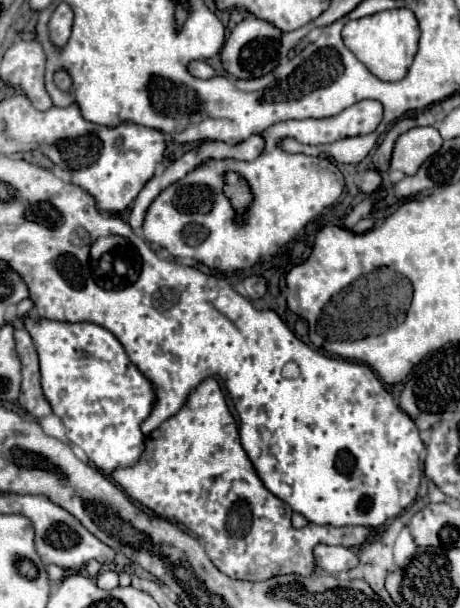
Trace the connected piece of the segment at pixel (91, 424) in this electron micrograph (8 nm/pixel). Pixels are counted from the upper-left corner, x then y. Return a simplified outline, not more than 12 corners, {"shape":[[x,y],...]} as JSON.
{"shape":[[24,319],[70,443],[106,475],[144,451],[154,387],[94,323]]}

